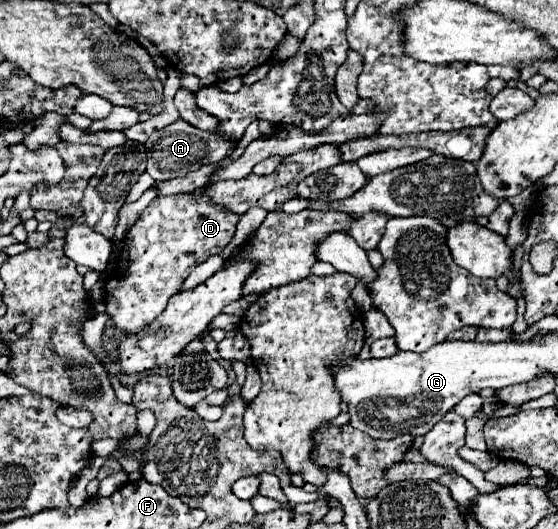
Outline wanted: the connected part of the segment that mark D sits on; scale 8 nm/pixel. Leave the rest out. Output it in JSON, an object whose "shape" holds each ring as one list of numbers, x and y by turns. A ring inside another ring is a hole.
{"shape":[[204,189,156,197,122,241,118,267,106,283,106,313,122,333,136,333,150,325,168,299,180,291,192,269,210,255,220,253,234,237,240,217,210,203]]}

